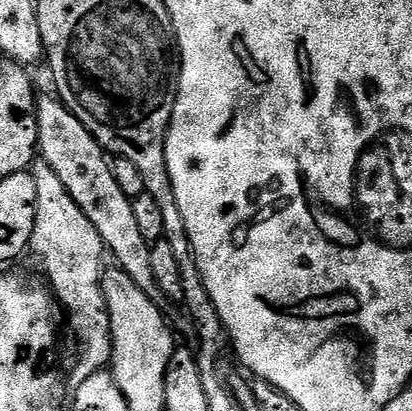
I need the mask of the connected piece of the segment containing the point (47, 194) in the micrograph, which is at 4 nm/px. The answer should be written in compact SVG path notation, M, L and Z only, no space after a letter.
M38 159L32 172L36 183L36 223L32 227L29 252L42 260L49 288L57 304L61 308L63 305L70 316L70 329L78 340L78 365L72 369L71 384L77 387L92 374L105 370L110 363L110 319L102 294L102 260L108 257L107 247L52 167Z

